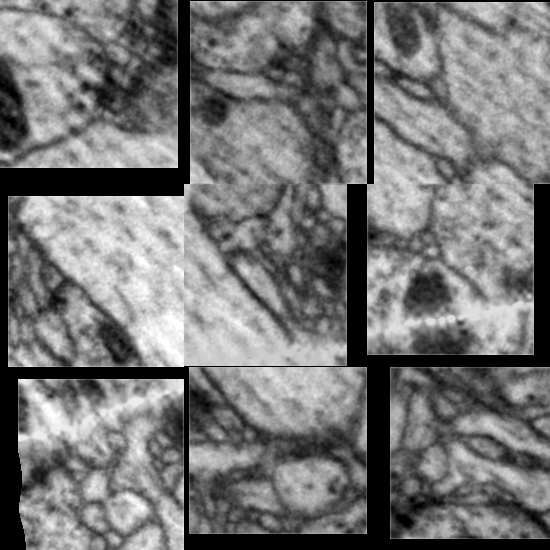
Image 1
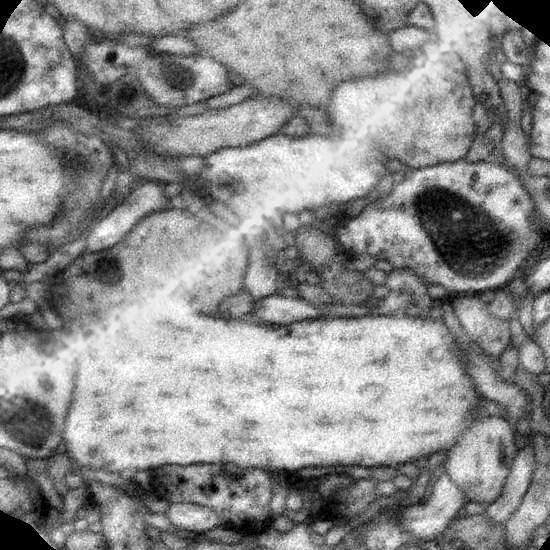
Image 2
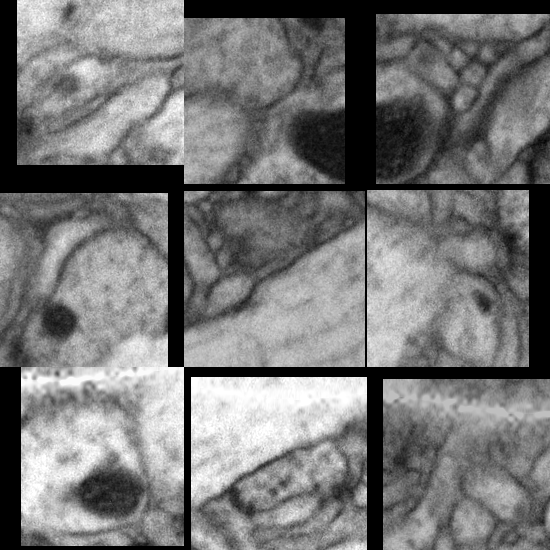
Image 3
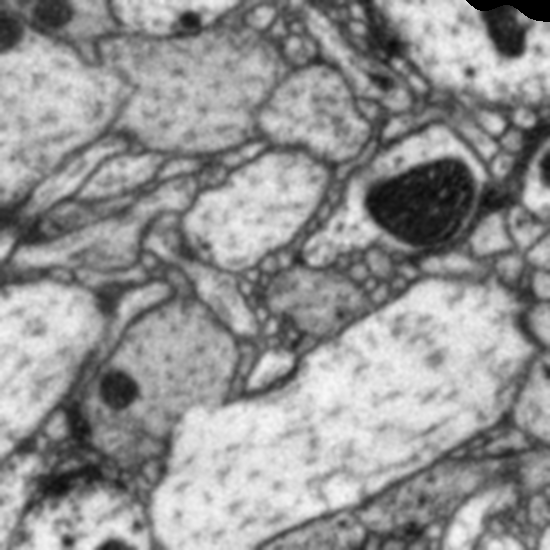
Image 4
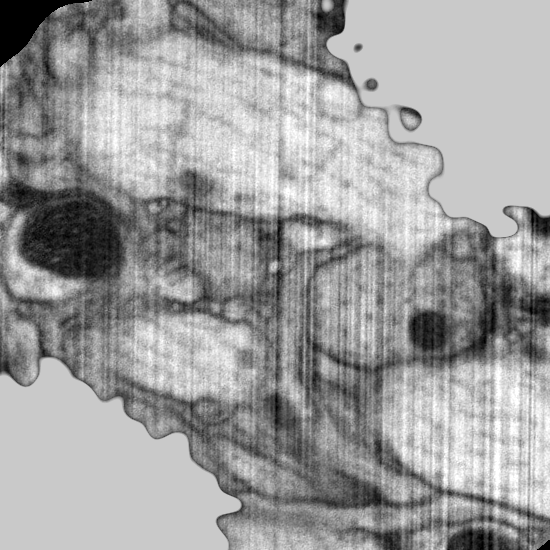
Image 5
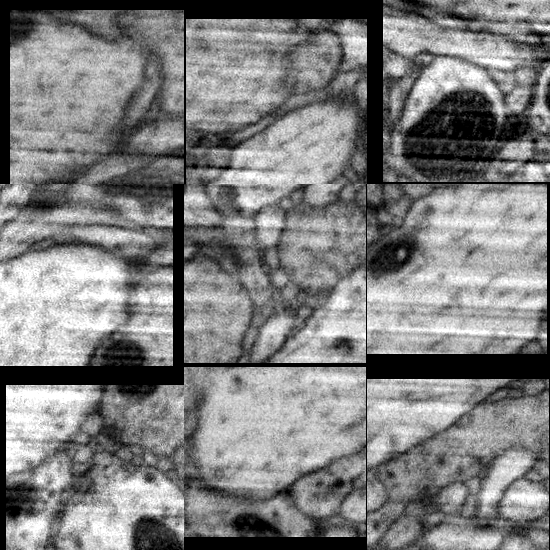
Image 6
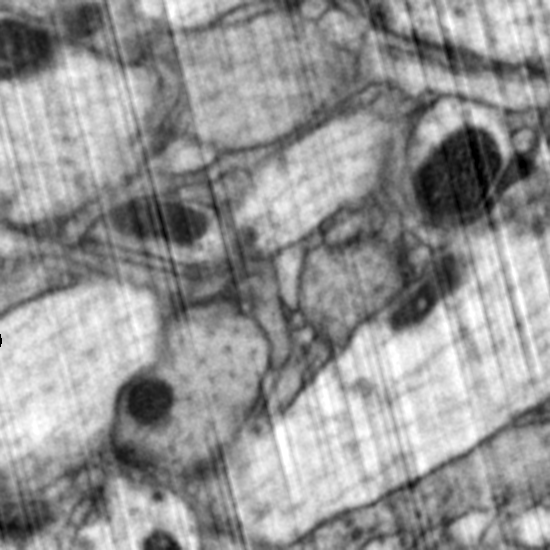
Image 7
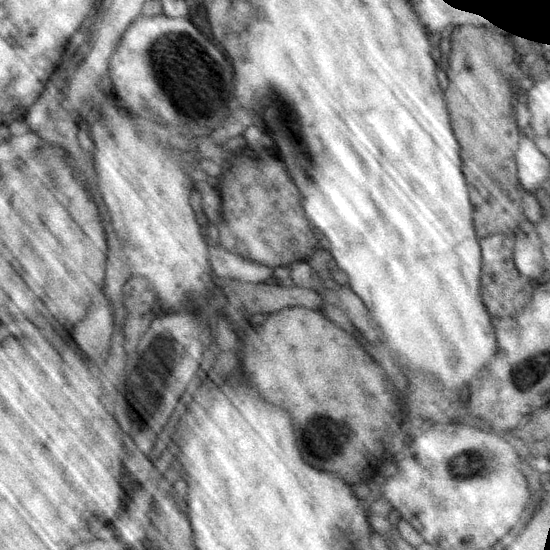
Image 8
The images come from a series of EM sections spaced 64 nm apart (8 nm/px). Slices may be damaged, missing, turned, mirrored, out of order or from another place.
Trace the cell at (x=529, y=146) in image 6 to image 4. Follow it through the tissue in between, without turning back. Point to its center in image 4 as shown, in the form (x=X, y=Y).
(x=490, y=237)

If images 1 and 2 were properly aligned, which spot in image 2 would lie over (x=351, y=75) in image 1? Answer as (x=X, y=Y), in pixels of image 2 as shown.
(x=168, y=141)

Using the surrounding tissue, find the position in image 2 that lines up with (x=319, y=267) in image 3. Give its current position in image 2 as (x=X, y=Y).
(x=364, y=333)

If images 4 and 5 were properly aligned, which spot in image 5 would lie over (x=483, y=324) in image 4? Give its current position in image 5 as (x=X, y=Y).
(x=124, y=117)

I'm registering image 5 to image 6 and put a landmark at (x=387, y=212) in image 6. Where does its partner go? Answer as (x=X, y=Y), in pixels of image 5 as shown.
(x=163, y=218)

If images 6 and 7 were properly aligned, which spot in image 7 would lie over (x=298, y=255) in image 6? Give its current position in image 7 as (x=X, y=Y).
(x=317, y=297)

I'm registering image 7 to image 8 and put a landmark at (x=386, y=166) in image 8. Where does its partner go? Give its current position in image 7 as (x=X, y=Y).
(x=428, y=389)

